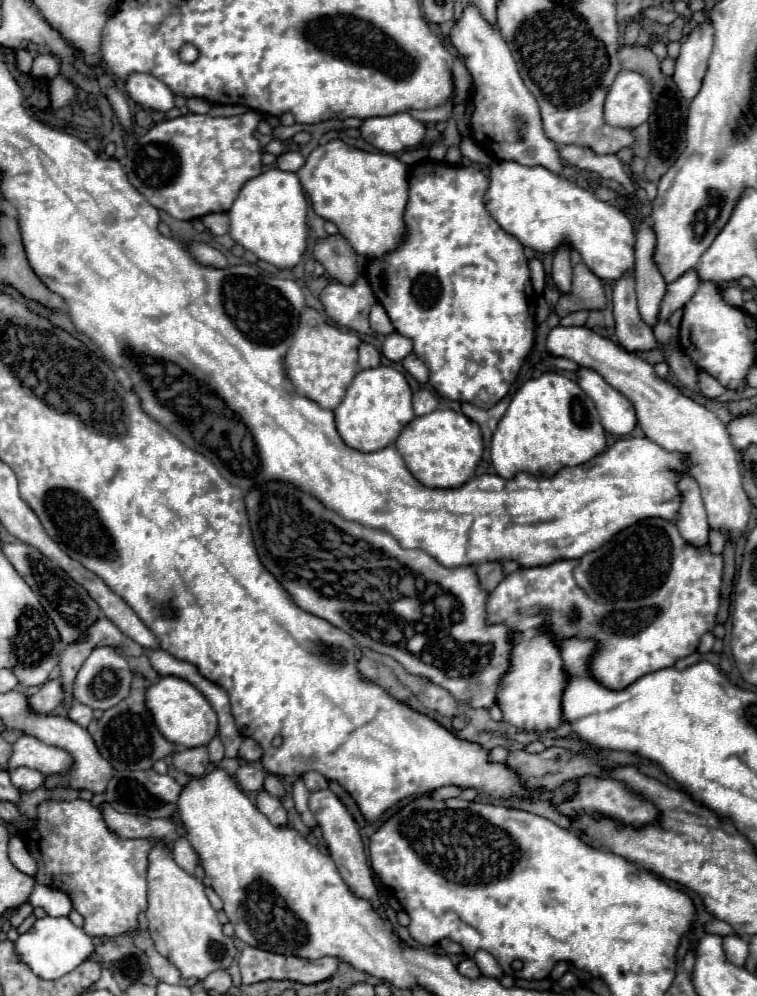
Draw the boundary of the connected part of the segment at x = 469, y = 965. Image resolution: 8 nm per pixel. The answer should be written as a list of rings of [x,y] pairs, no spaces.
[[[465,958],[457,968],[459,968],[459,972],[461,972],[463,976],[467,976],[467,978],[471,978],[471,980],[475,980],[475,978],[479,978],[479,976],[481,976],[481,972],[479,972],[477,964],[475,964],[471,958]]]

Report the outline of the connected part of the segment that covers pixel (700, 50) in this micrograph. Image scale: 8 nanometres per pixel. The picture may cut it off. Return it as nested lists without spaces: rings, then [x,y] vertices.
[[[701,24],[693,28],[687,42],[681,44],[681,54],[675,64],[673,82],[677,84],[681,96],[691,102],[699,90],[703,76],[707,72],[707,60],[713,48],[713,28],[711,24]]]

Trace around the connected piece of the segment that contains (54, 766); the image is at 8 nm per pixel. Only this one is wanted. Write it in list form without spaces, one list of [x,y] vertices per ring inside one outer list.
[[[21,736],[13,744],[13,756],[11,756],[11,768],[9,770],[15,770],[19,766],[39,770],[45,776],[65,774],[73,768],[73,758],[67,750],[45,744],[35,736]]]

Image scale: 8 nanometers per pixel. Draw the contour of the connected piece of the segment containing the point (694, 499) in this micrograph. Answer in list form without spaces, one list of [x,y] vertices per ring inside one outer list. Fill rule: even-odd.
[[[687,474],[679,480],[679,490],[683,494],[683,504],[677,514],[675,526],[679,528],[687,544],[703,548],[709,544],[709,524],[707,524],[705,506],[701,502],[701,494],[697,490],[697,482]]]

